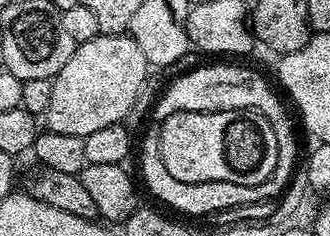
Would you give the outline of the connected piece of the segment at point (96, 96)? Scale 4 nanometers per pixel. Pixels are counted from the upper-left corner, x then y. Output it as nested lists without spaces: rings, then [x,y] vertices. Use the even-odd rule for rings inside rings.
[[[99,34],[96,38],[77,45],[72,58],[68,58],[68,62],[64,62],[57,76],[53,77],[52,100],[48,102],[48,110],[44,114],[45,127],[56,134],[76,134],[84,138],[96,130],[104,130],[104,126],[123,123],[147,77],[148,65],[144,54],[129,34]]]

